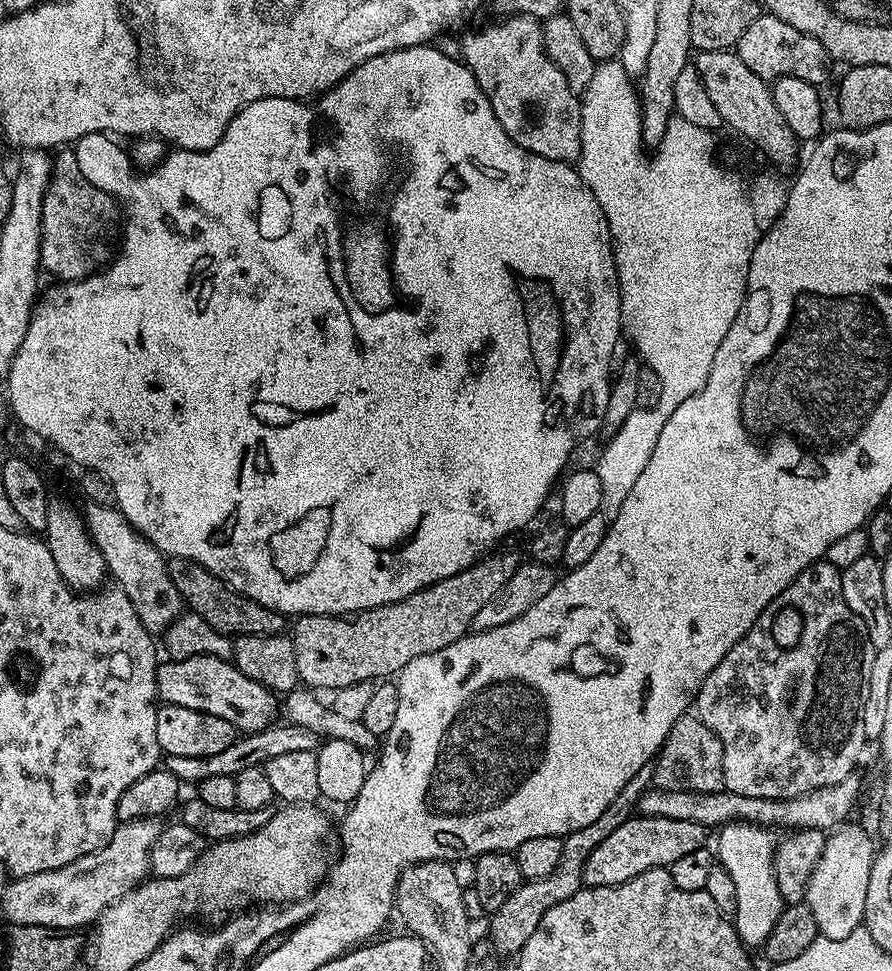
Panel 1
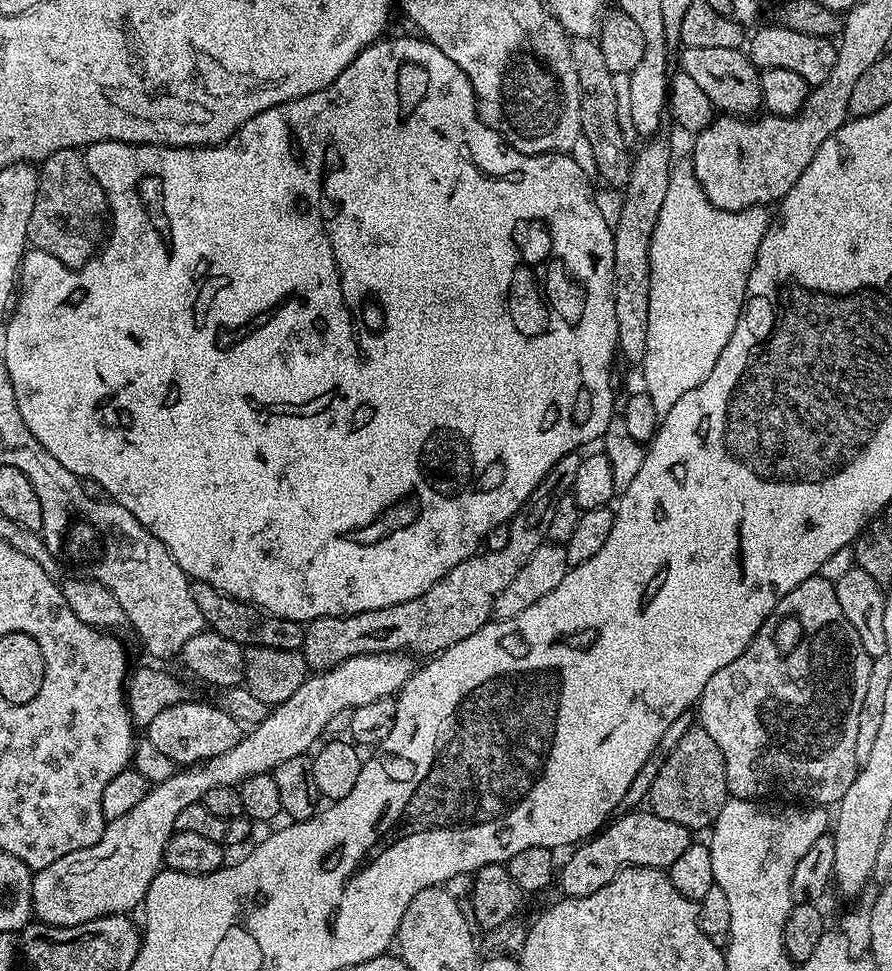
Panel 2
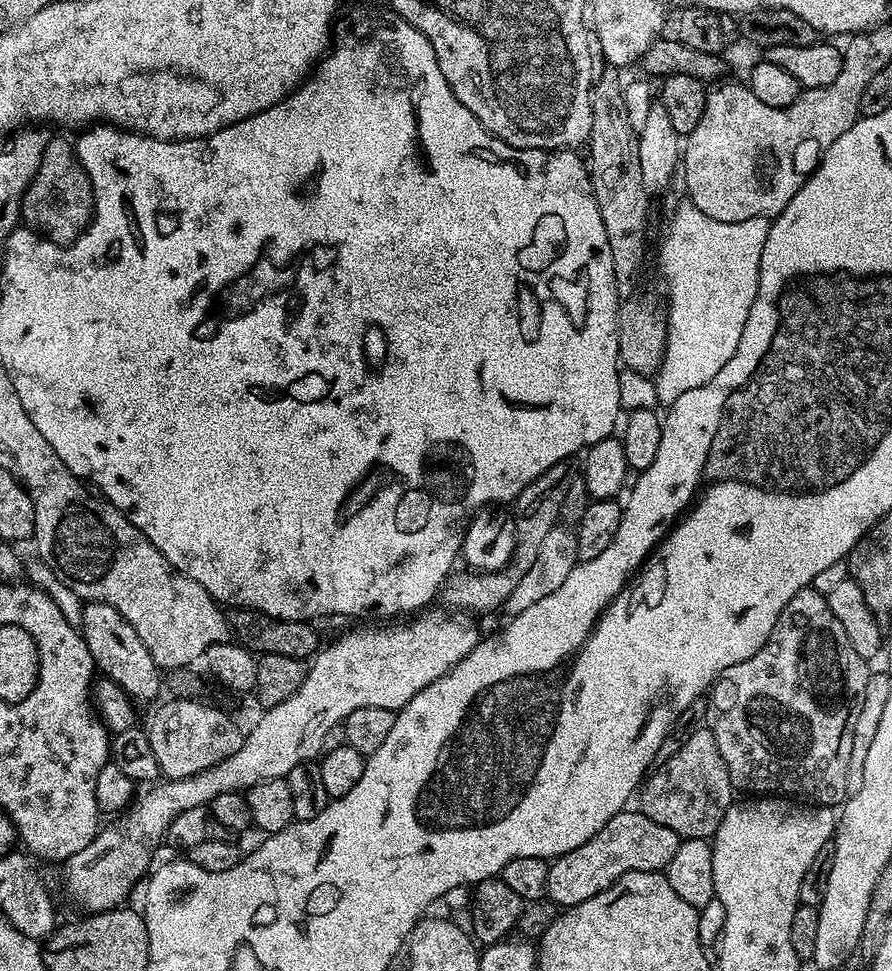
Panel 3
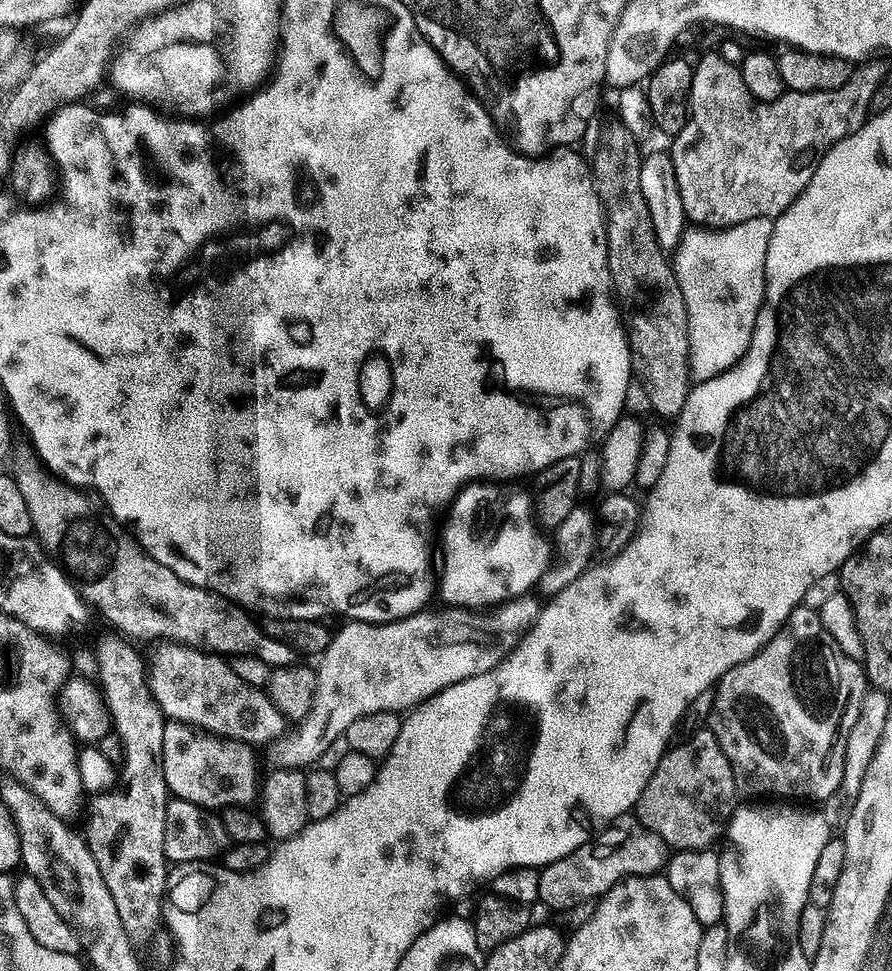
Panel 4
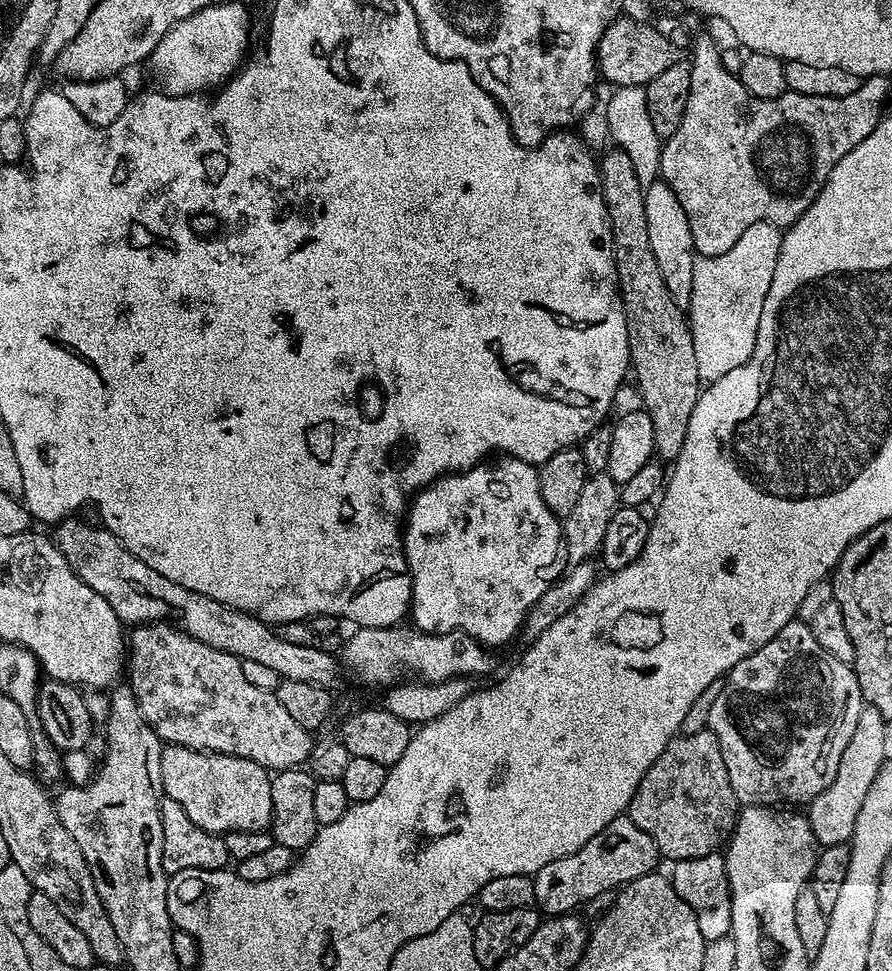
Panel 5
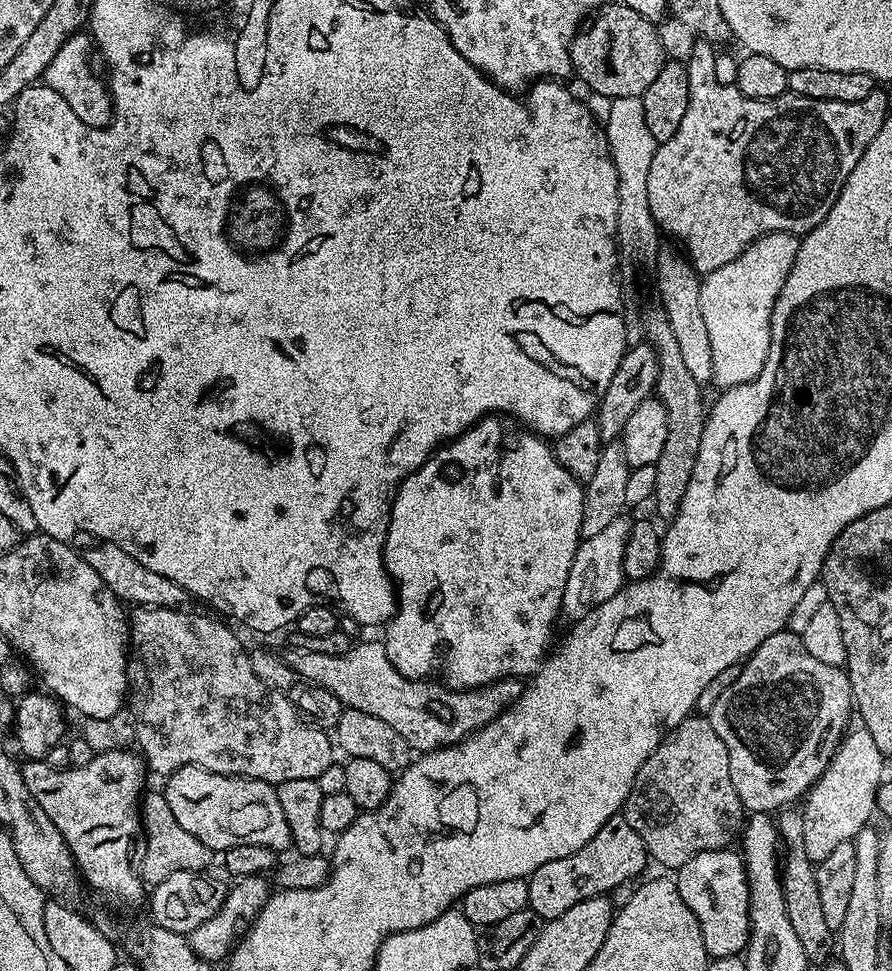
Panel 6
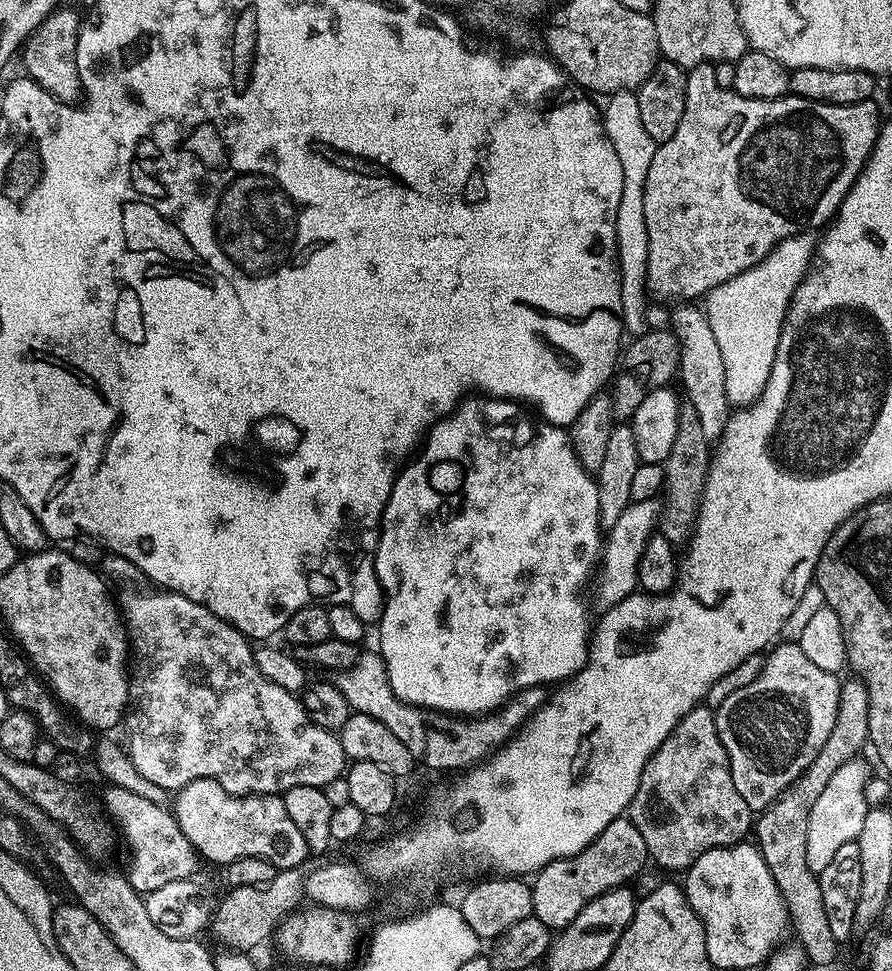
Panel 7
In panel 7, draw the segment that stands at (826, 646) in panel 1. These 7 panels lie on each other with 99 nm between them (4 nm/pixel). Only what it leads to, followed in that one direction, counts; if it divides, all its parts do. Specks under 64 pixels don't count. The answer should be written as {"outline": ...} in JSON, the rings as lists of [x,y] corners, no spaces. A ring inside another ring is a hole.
{"outline":[[[780,642],[771,652],[772,657],[767,657],[758,678],[754,678],[750,686],[734,690],[734,694],[730,694],[730,698],[714,710],[718,738],[722,746],[726,746],[726,754],[730,758],[734,787],[738,789],[738,794],[742,794],[746,806],[753,810],[763,810],[767,804],[774,802],[774,798],[778,798],[778,794],[782,794],[782,790],[786,790],[786,786],[790,786],[790,782],[794,782],[794,778],[798,778],[802,770],[814,762],[814,758],[818,758],[818,750],[822,750],[826,738],[830,738],[830,730],[834,730],[840,697],[841,681],[837,673],[814,666],[814,662],[802,654],[799,643]]]}

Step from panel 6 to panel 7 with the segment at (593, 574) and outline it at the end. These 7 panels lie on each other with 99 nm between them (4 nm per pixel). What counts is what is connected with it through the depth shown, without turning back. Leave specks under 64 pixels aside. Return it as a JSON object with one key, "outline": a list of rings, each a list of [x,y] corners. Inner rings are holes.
{"outline":[[[659,499],[631,503],[626,510],[622,510],[622,514],[618,514],[618,522],[607,529],[602,544],[602,561],[598,566],[601,609],[612,608],[637,591],[638,564],[642,562],[642,552],[646,550],[648,539],[657,531],[661,513],[662,504]]]}

